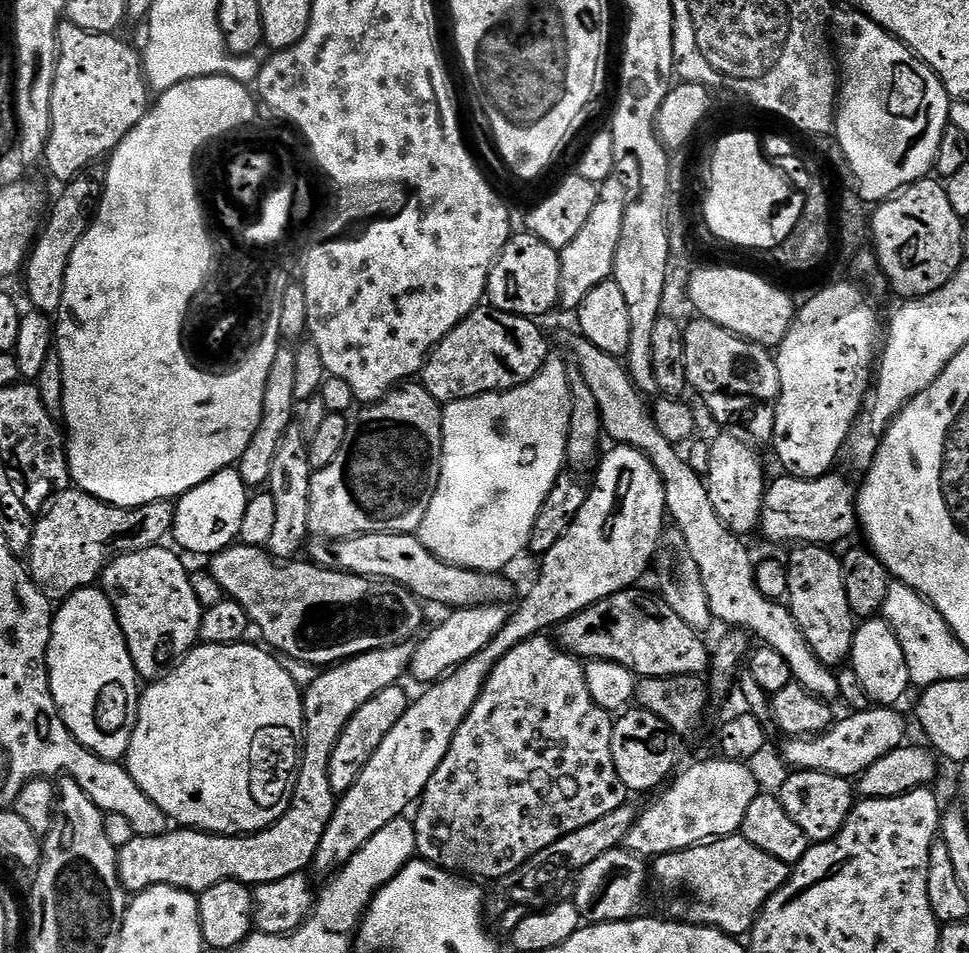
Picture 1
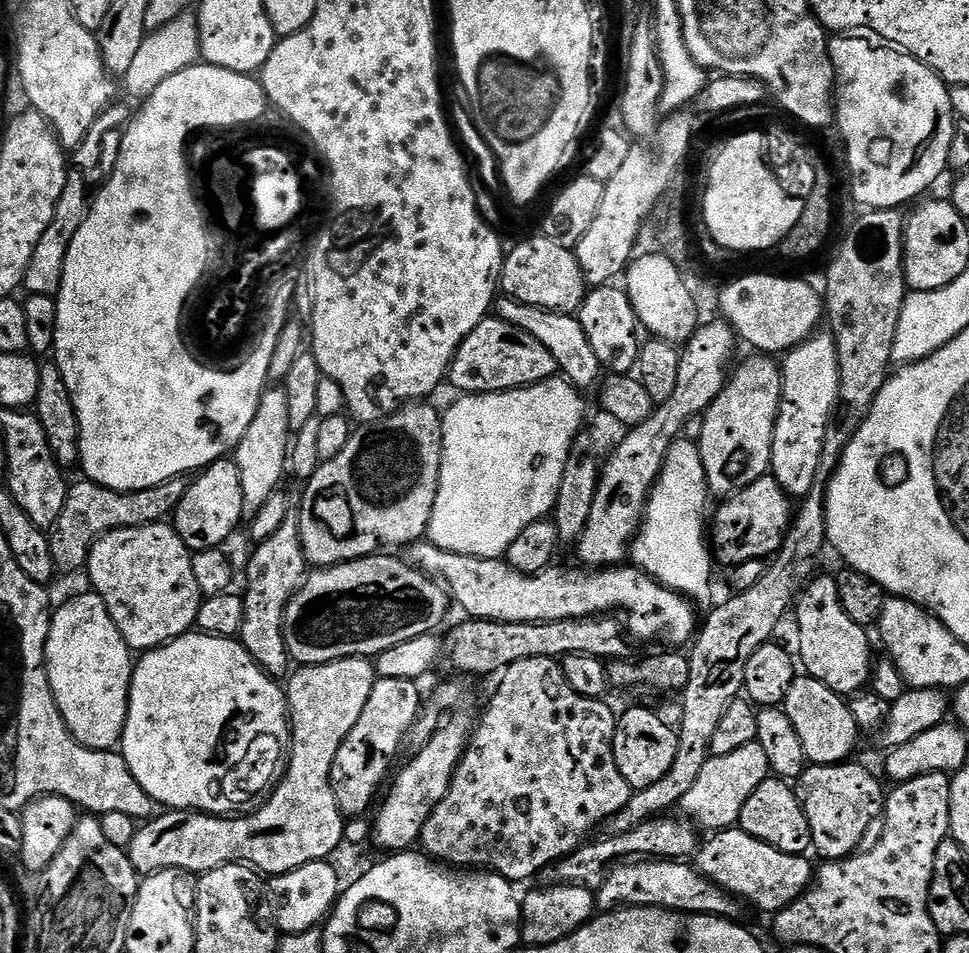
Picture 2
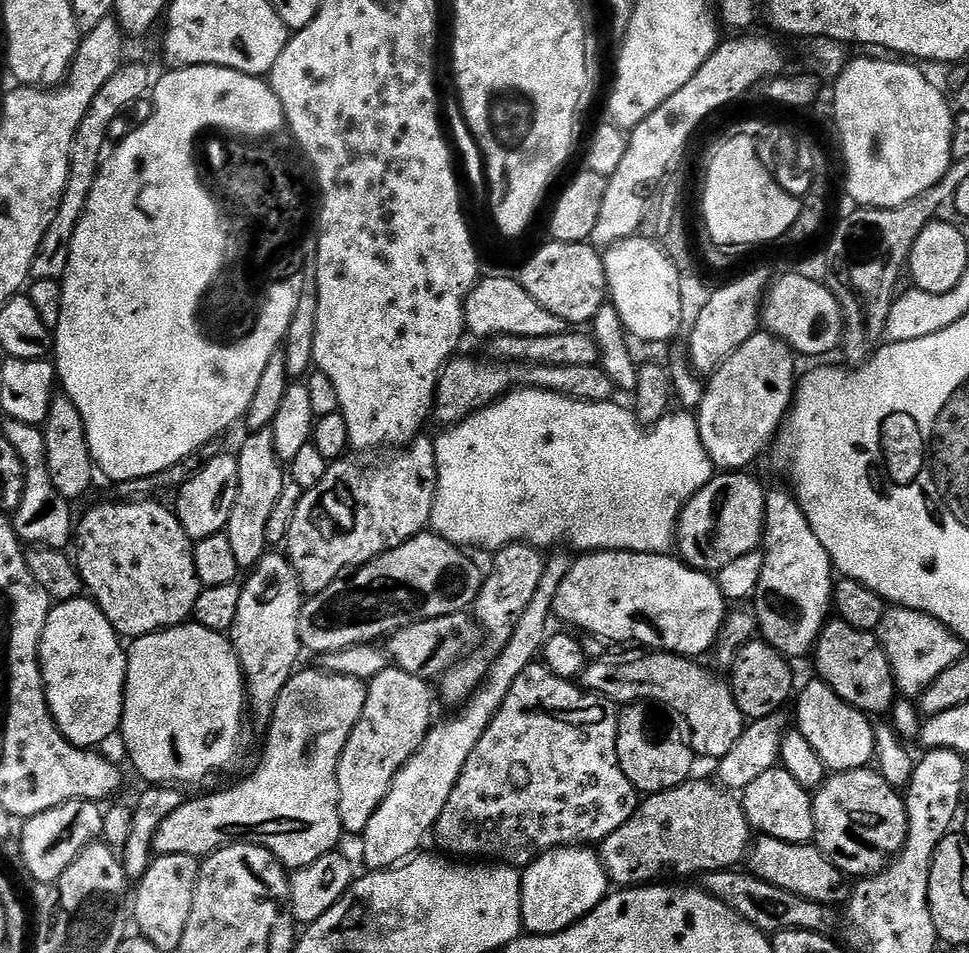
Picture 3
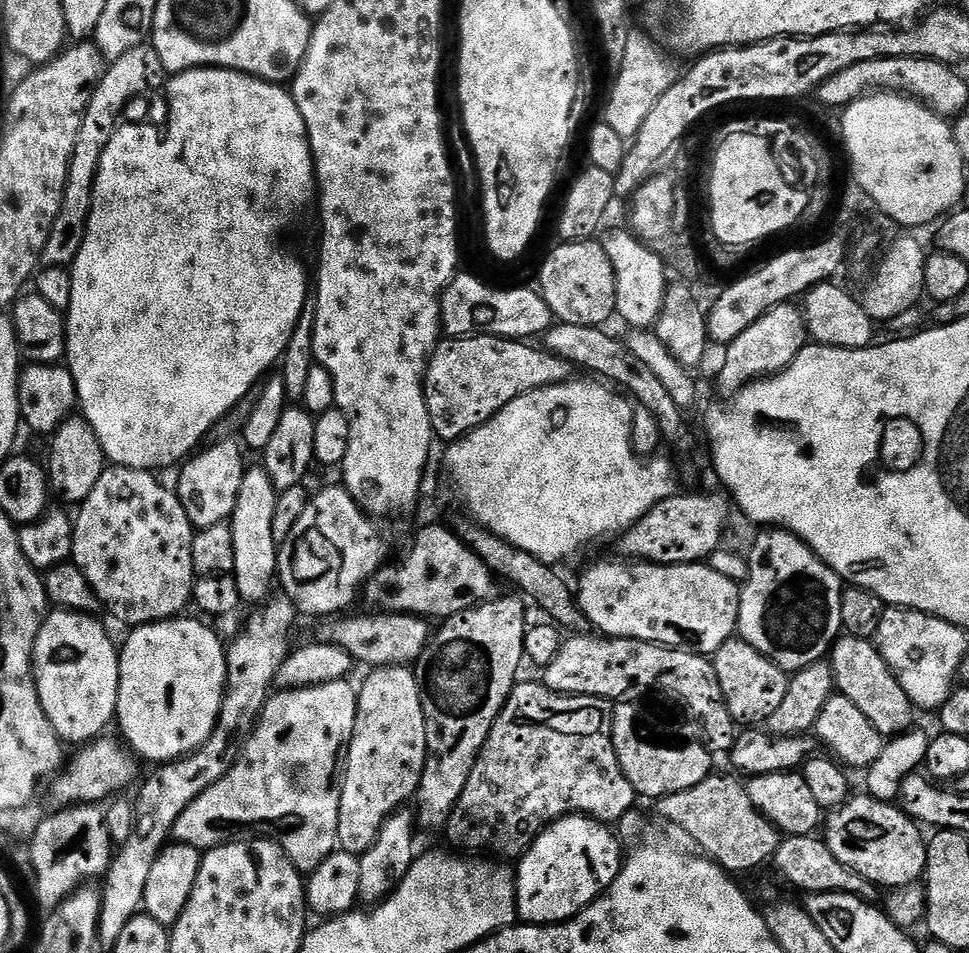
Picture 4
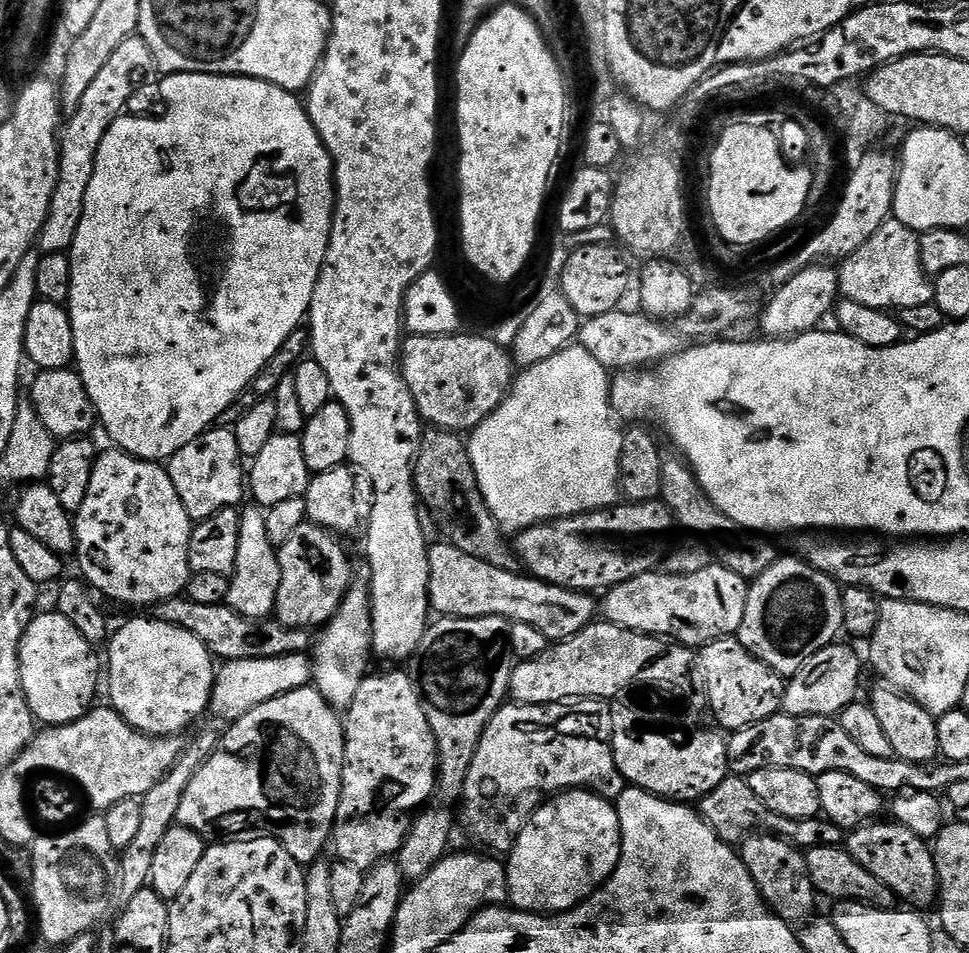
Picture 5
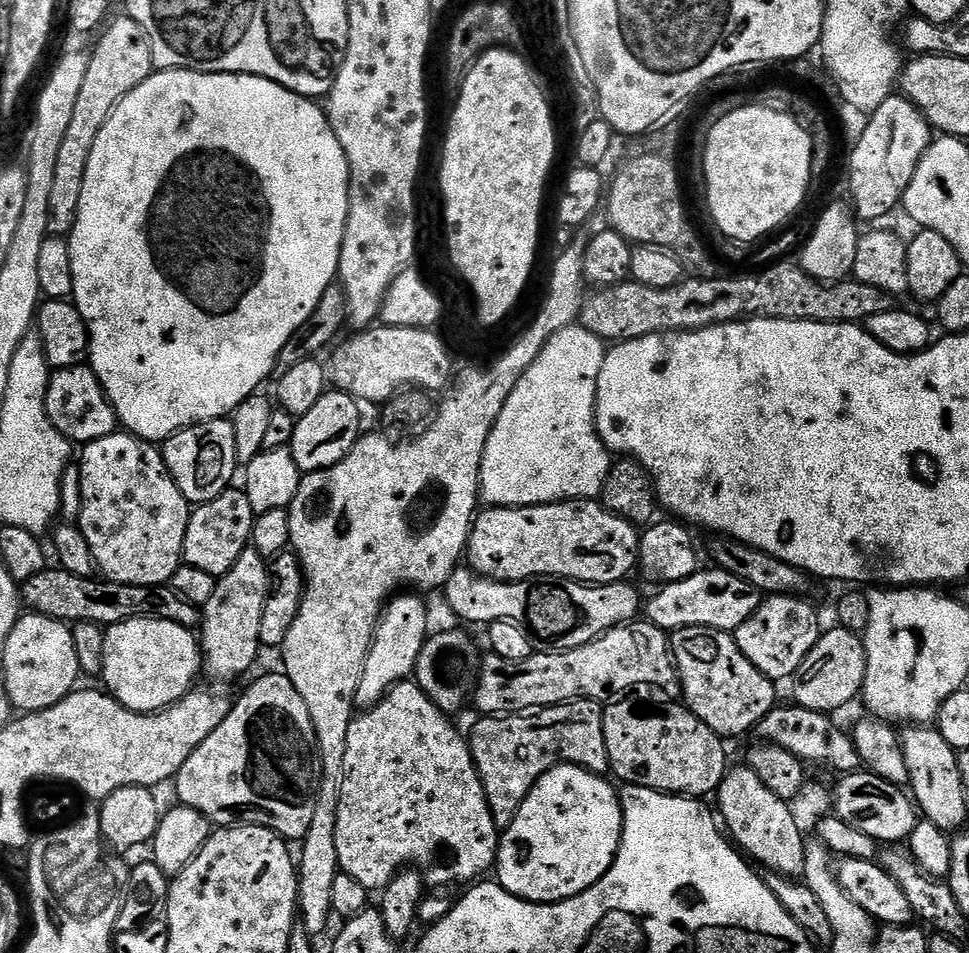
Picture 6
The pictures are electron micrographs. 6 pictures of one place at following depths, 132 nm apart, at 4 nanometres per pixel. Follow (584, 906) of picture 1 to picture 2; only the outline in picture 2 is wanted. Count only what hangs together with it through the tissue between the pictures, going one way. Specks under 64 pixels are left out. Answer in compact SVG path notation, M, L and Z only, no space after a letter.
M640 858L635 862L617 863L605 875L600 888L595 889L594 904L601 913L618 912L622 908L665 908L691 916L725 918L739 917L736 915L742 909L741 901L702 875L691 863L663 858Z

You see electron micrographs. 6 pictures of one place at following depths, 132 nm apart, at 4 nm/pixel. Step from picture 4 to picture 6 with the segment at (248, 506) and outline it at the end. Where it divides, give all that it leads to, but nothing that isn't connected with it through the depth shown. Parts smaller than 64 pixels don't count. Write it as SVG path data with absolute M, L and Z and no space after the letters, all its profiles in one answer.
M248 547L242 550L238 562L230 571L216 581L216 589L210 598L202 606L202 631L198 636L198 643L202 649L202 672L212 680L236 680L243 672L252 668L256 655L262 652L260 643L260 627L262 626L262 610L264 603L268 601L270 591L270 564L265 557L256 553L255 548Z

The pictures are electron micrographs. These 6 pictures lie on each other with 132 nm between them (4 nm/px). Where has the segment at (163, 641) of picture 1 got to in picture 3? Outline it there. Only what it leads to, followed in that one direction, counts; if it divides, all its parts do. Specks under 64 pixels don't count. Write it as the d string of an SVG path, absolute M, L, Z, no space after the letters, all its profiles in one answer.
M145 498L143 500L128 500L124 504L100 504L97 508L89 510L88 514L81 520L74 532L74 559L76 568L84 580L84 587L90 593L91 599L106 614L108 621L114 626L114 630L124 638L135 638L145 636L151 632L160 632L163 628L177 628L179 624L185 623L191 617L194 610L194 602L198 602L201 584L198 582L198 574L194 570L194 547L193 541L189 540L186 530L180 524L175 511L171 507L163 508L160 504L155 504L155 499Z

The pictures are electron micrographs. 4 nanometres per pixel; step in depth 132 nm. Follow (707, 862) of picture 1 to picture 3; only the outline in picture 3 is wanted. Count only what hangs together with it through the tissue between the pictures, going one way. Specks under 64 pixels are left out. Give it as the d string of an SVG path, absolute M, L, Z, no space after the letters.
M760 836L753 843L746 861L753 876L762 878L782 890L790 890L790 894L798 894L810 902L818 902L829 906L847 905L853 885L849 877L845 876L834 862L830 862L820 853L815 843L791 844L782 842L778 838Z

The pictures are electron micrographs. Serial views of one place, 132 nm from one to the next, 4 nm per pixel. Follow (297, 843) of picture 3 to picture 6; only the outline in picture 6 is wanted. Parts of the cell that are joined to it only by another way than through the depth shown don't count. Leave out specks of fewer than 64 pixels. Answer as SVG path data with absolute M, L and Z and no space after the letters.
M287 674L279 675L258 677L240 698L238 696L235 699L226 722L222 722L222 726L218 726L218 730L214 730L214 734L210 734L210 738L206 738L206 742L202 742L202 746L198 746L198 750L194 750L194 754L190 754L190 758L186 758L186 762L182 762L182 770L178 770L178 774L174 778L174 785L176 784L176 796L180 799L177 801L183 807L198 810L208 819L209 825L216 828L234 828L241 824L253 824L278 833L279 836L284 837L285 841L300 842L310 830L310 824L314 822L314 812L318 810L320 789L324 783L324 765L316 746L316 731L314 722L310 718L310 710L306 710L306 702L302 702L302 694L298 694L298 690L294 690Z

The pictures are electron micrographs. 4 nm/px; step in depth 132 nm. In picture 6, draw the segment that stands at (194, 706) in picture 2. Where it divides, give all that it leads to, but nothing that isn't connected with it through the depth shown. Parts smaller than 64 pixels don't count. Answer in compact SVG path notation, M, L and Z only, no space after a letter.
M143 616L133 620L123 620L117 624L107 625L104 637L106 650L104 651L103 687L123 707L132 712L161 712L164 708L177 704L182 697L193 691L196 675L202 672L202 649L194 635L193 629L183 628L174 622L166 622L158 618Z

